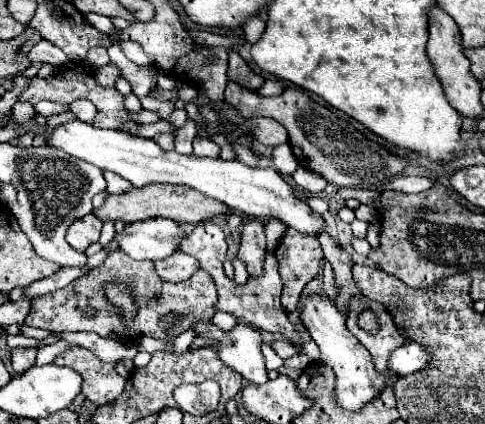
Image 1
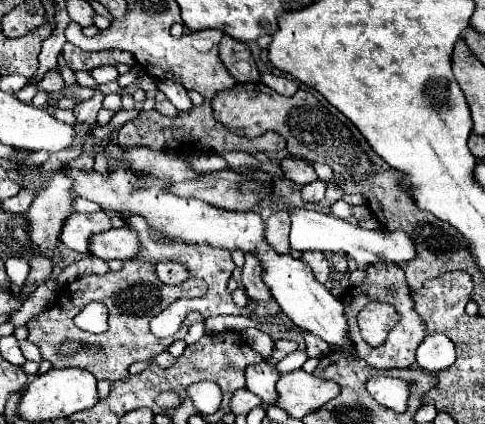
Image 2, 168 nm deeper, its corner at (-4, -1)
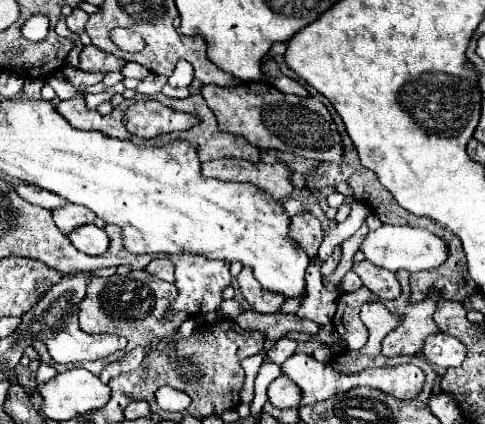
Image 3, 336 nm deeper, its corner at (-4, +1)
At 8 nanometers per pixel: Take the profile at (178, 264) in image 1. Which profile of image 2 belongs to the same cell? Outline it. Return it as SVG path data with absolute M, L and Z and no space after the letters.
M172 261L158 263L156 265L156 275L166 285L180 285L180 283L184 283L190 277L188 271L184 271L184 267L180 263L172 263Z

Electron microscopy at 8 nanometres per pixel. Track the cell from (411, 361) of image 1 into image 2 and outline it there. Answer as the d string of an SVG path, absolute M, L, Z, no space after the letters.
M428 335L416 351L416 365L424 371L438 373L442 369L448 369L454 361L454 343L446 335Z

